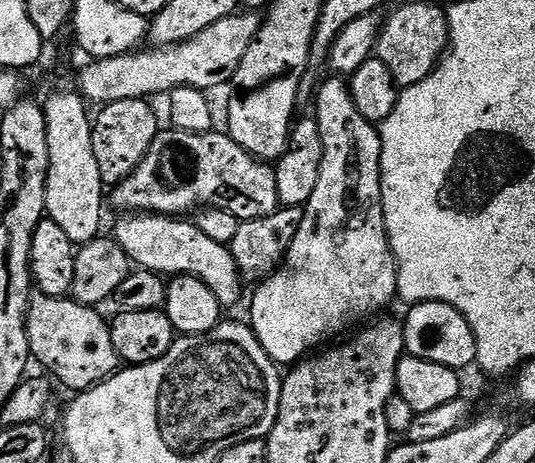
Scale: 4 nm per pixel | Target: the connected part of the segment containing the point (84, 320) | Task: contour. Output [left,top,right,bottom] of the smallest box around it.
[26,293,120,393]

